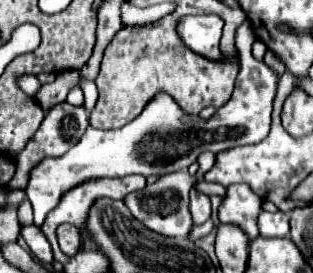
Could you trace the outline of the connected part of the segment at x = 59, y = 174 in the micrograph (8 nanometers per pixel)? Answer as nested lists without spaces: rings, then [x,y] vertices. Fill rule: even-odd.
[[[248,19],[237,29],[235,44],[237,46],[241,64],[235,92],[231,100],[221,106],[211,120],[203,120],[199,116],[185,114],[169,94],[157,94],[145,110],[131,120],[127,126],[119,130],[97,130],[87,128],[85,136],[67,150],[63,156],[51,156],[41,160],[31,170],[27,182],[27,198],[33,204],[33,224],[41,226],[47,212],[51,212],[63,192],[77,186],[89,178],[111,178],[111,176],[127,176],[127,174],[169,174],[177,170],[189,168],[195,158],[211,150],[213,154],[221,150],[229,150],[235,146],[257,144],[267,138],[269,124],[271,124],[271,110],[273,110],[273,96],[277,90],[277,76],[252,55],[252,44],[256,40],[255,32]]]

